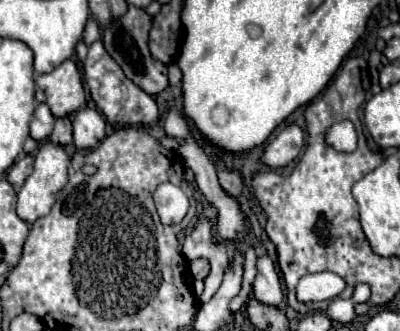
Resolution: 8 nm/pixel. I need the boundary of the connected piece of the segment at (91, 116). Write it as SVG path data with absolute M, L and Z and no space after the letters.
M80 109L74 119L74 147L78 151L94 149L106 137L106 119L98 109Z

